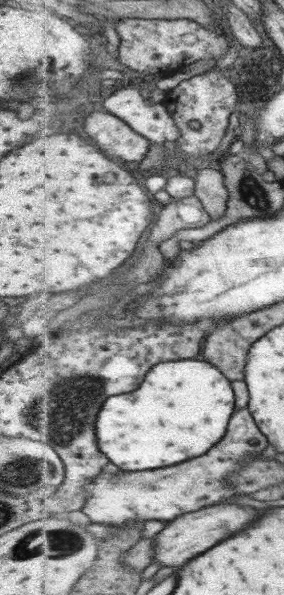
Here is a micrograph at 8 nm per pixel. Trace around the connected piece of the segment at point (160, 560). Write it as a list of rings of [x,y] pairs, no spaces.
[[[236,504],[226,506],[210,506],[198,512],[190,512],[180,515],[176,520],[170,521],[167,526],[156,535],[156,554],[154,561],[161,567],[184,566],[188,560],[196,558],[196,554],[202,554],[222,540],[230,538],[234,532],[246,528],[248,522],[256,520],[260,510],[254,508],[242,508]]]

